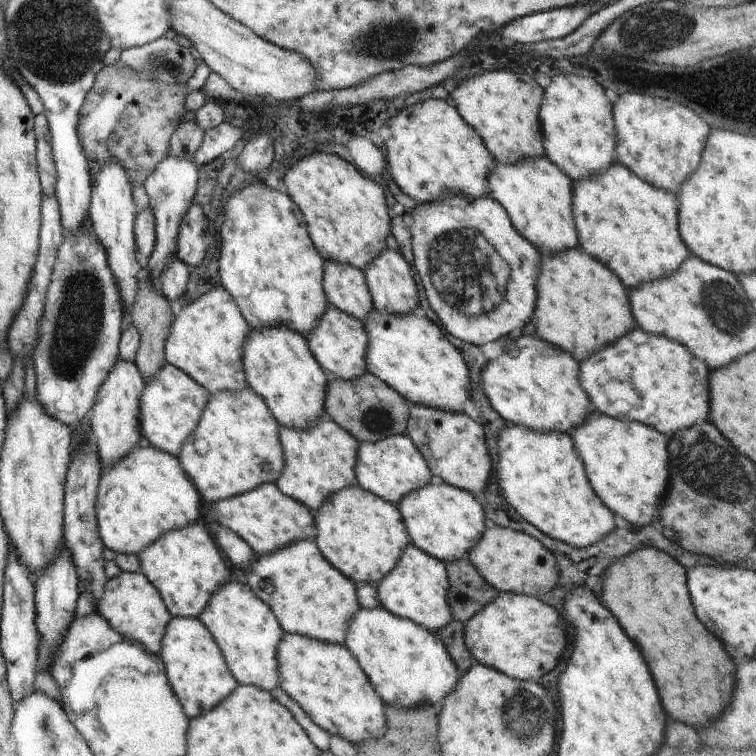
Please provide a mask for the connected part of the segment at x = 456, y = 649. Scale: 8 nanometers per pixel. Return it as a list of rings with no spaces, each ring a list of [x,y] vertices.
[[[453,621],[445,628],[442,628],[442,631],[438,632],[438,638],[446,646],[446,651],[452,658],[458,671],[466,674],[475,661],[465,646],[463,633],[464,624],[459,621]]]

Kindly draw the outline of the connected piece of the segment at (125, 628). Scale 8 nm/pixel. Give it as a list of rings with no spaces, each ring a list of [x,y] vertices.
[[[122,573],[107,581],[96,610],[123,637],[140,642],[149,653],[159,655],[161,640],[172,618],[156,587],[141,573]]]

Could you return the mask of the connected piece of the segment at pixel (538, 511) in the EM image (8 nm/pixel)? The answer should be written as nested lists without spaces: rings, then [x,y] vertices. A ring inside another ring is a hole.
[[[521,425],[504,427],[498,439],[500,460],[497,474],[501,496],[542,534],[578,549],[584,549],[601,542],[615,531],[613,513],[596,497],[588,481],[584,464],[575,451],[569,433],[551,431],[538,433]]]

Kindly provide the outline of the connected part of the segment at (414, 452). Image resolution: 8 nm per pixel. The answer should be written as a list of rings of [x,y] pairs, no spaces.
[[[406,434],[390,436],[376,443],[359,442],[357,451],[355,474],[358,485],[394,506],[398,506],[406,495],[426,487],[435,479],[425,459]]]

